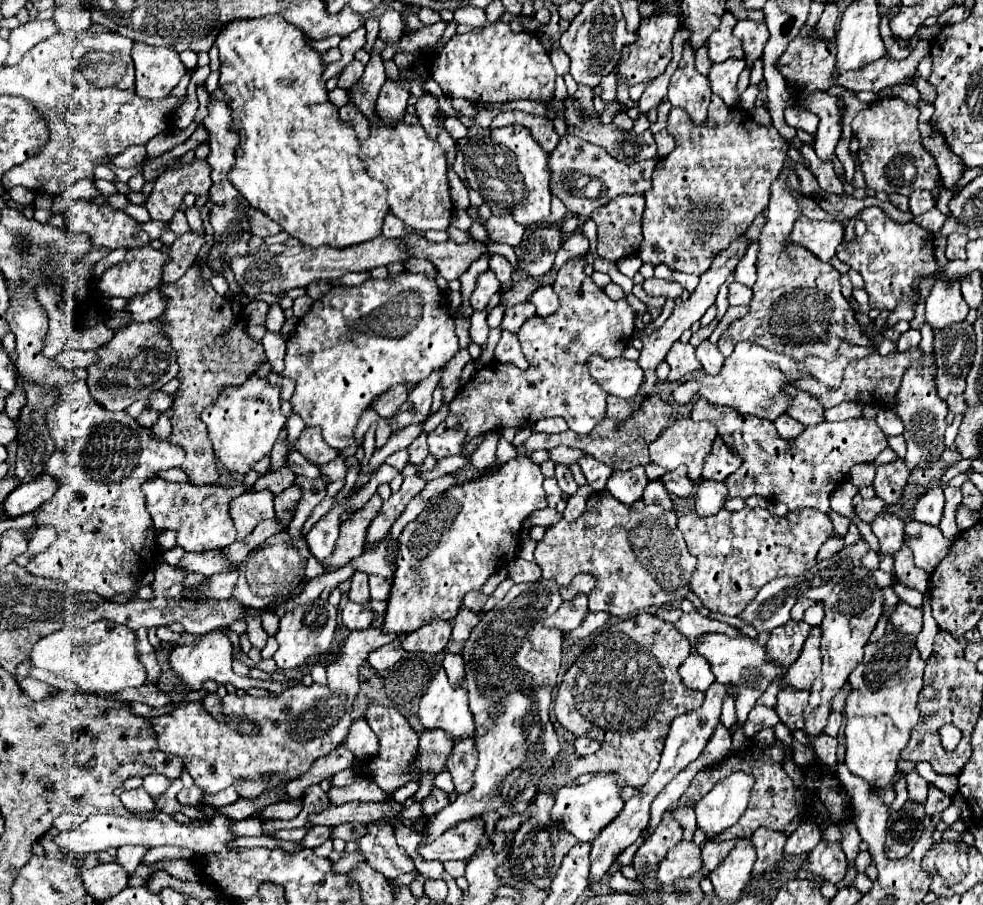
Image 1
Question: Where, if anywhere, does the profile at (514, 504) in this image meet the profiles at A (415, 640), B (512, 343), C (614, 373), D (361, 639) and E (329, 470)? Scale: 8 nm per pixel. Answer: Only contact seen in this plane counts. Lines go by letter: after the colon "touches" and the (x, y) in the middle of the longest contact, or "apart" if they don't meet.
A: touches (424, 624)
B: apart
C: apart
D: touches (386, 634)
E: apart

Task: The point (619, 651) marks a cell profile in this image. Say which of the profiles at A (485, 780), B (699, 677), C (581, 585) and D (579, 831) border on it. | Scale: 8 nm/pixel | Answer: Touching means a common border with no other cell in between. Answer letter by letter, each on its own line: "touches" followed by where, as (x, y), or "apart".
A: touches (554, 693)
B: touches (682, 680)
C: apart
D: touches (611, 773)

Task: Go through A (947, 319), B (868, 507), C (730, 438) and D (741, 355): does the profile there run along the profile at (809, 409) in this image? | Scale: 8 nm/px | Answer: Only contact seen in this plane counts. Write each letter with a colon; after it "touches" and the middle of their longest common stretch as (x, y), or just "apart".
A: apart
B: apart
C: touches (815, 425)
D: touches (790, 396)

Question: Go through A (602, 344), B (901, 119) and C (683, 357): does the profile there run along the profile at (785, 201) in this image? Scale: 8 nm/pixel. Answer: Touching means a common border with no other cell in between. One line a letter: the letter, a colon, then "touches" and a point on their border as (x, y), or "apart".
A: apart
B: apart
C: apart

